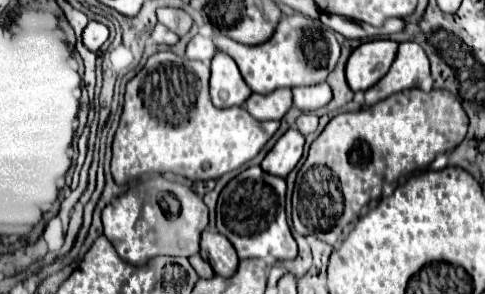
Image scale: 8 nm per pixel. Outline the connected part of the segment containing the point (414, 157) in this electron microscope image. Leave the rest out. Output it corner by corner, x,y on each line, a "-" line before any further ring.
414,88
414,90
398,92
398,94
382,100
374,106
362,108
356,112
342,112
342,114
334,116
328,122
328,126
324,128
324,132
312,142
310,154
308,154
308,162
318,164
318,166
326,166
334,172
334,176
340,180
338,190
344,196
344,210
334,220
334,224
330,224
326,228
328,232
326,232
324,240
328,240
328,244
334,244
338,238
342,238
344,226
348,226
352,220
356,220
360,216
360,210
370,200
380,198
382,188
386,184
392,184
400,176
410,174
414,170
428,168
432,162
432,156
454,150
466,138
466,132
468,132
468,116
466,116
462,104
458,102
458,98
450,90
424,92
424,90

